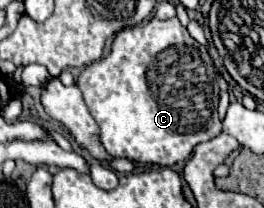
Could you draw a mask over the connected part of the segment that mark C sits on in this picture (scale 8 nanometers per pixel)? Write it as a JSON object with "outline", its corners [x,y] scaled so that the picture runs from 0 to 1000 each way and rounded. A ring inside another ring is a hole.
{"outline":[[[572,87],[564,106],[451,144],[413,269],[307,337],[292,413],[307,423],[322,500],[375,606],[375,683],[428,760],[481,760],[527,788],[655,798],[670,779],[701,779],[746,692],[814,663],[845,615],[822,558],[830,404],[807,288],[784,231],[716,173],[678,87]]]}

